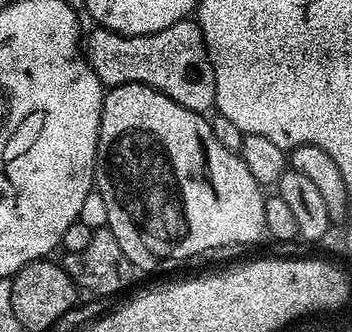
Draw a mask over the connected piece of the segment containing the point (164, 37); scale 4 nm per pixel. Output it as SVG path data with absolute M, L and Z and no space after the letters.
M182 21L167 29L159 29L159 33L147 33L146 35L120 35L117 31L93 29L93 32L90 35L88 32L87 35L87 62L106 88L127 85L128 83L142 83L167 97L171 97L171 101L183 105L183 109L202 113L212 112L217 102L215 69L211 65L211 57L205 48L203 33L193 21Z

